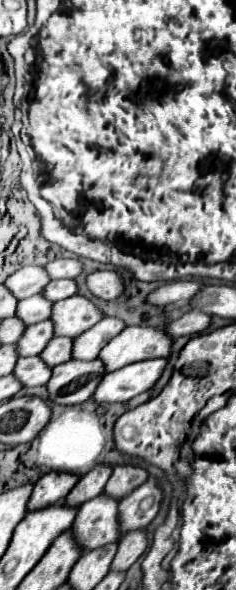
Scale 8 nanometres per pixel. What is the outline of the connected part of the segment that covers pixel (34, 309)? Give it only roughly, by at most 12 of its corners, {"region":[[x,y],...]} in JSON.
{"region":[[43,294],[21,300],[17,316],[29,326],[51,316]]}

